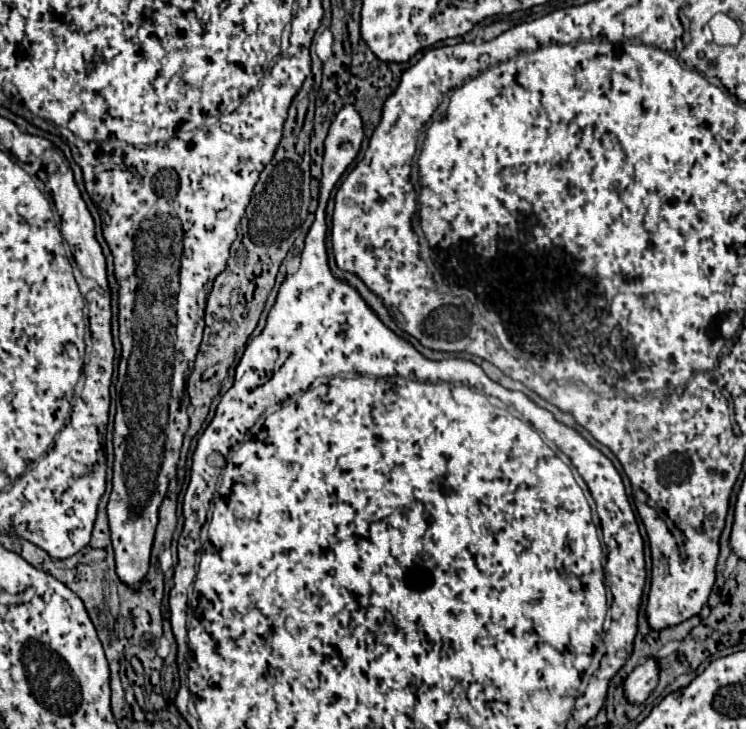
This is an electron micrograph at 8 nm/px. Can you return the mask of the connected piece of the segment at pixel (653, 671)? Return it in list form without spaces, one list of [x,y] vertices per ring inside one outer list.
[[[648,658],[624,682],[624,696],[630,704],[642,704],[658,684],[658,662]]]

